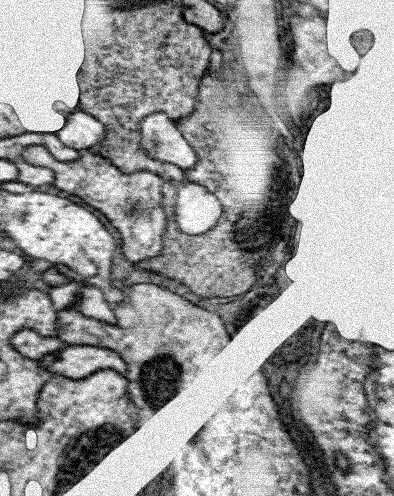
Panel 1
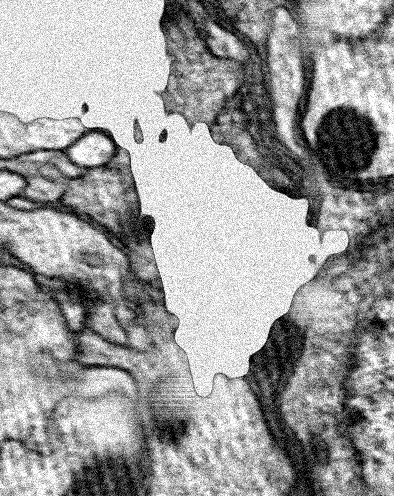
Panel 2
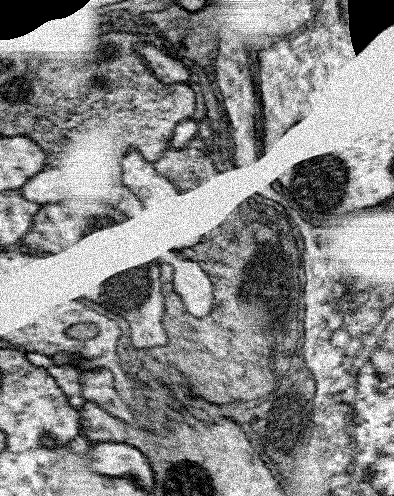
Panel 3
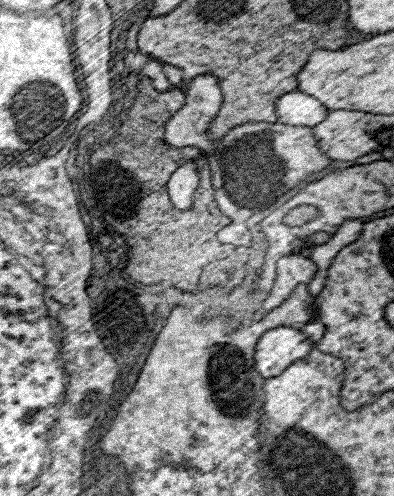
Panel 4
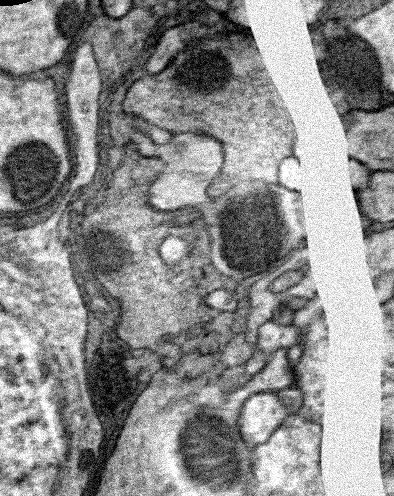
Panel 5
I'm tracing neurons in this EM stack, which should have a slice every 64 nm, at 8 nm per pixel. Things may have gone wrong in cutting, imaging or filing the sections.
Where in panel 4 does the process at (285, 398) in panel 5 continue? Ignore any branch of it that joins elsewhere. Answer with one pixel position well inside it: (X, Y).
(313, 331)

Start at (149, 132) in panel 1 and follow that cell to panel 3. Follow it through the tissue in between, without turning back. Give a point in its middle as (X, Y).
(156, 193)

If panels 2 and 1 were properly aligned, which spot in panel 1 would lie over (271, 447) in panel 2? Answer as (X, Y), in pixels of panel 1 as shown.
(290, 450)

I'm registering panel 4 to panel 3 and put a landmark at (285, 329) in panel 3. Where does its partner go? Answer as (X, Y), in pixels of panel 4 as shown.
(108, 228)

